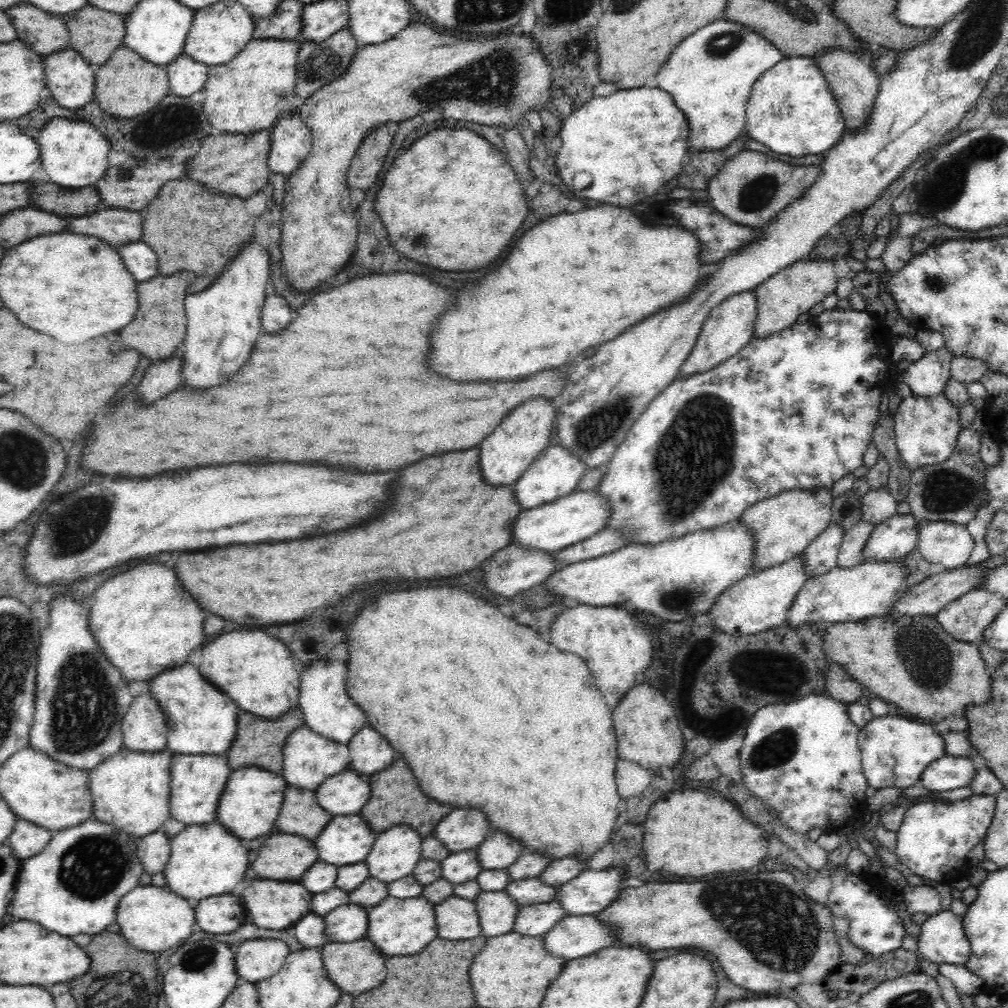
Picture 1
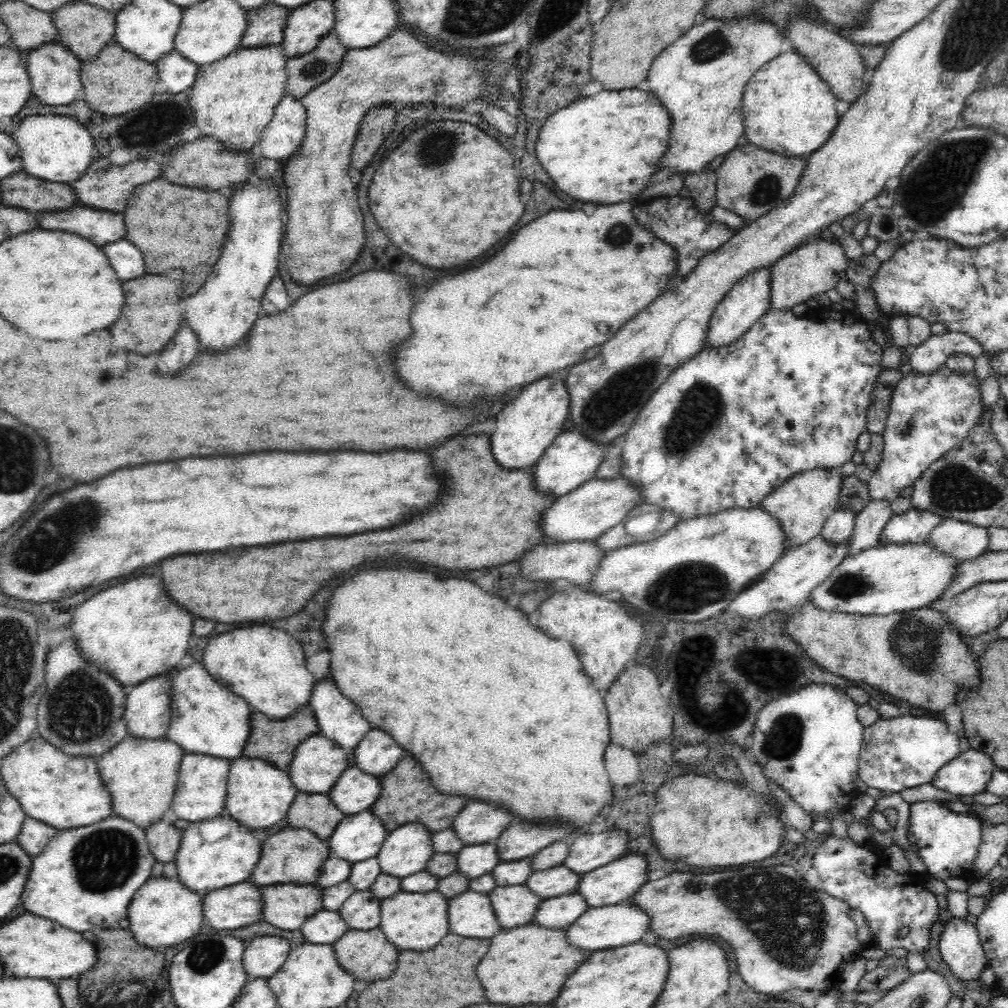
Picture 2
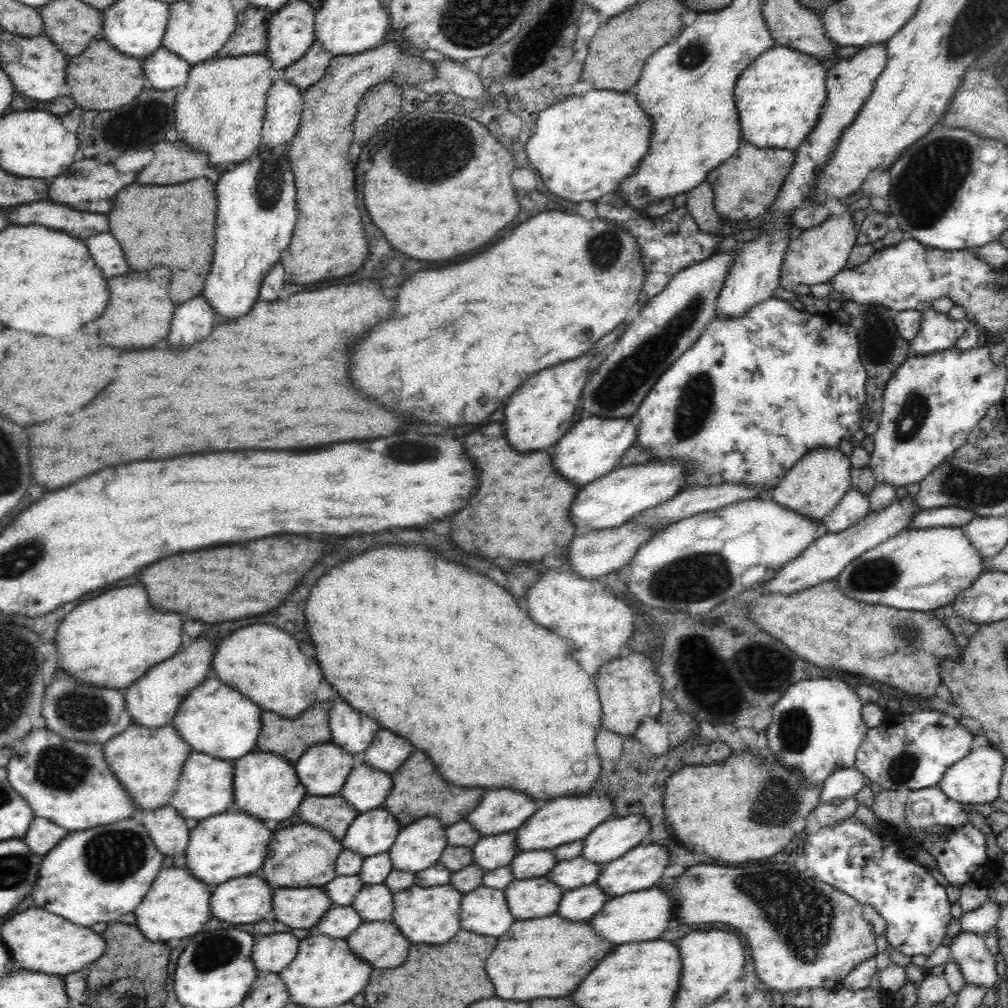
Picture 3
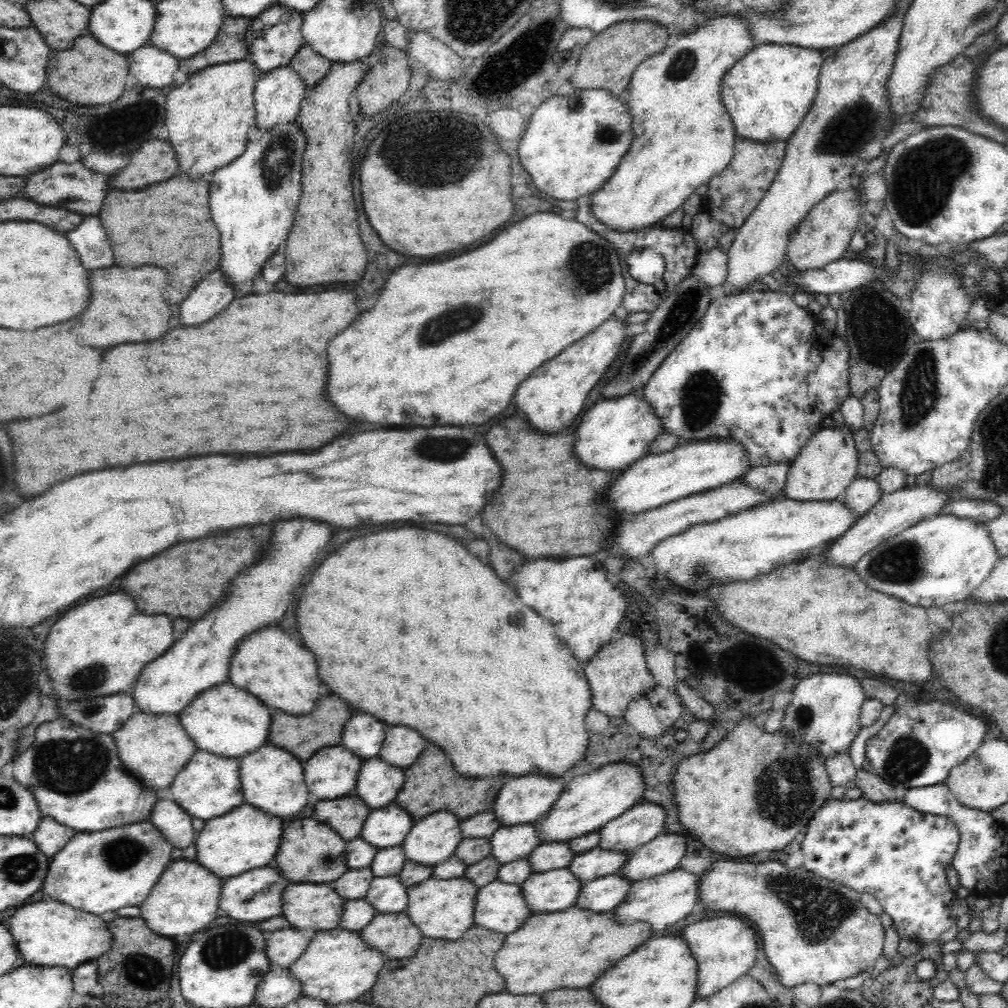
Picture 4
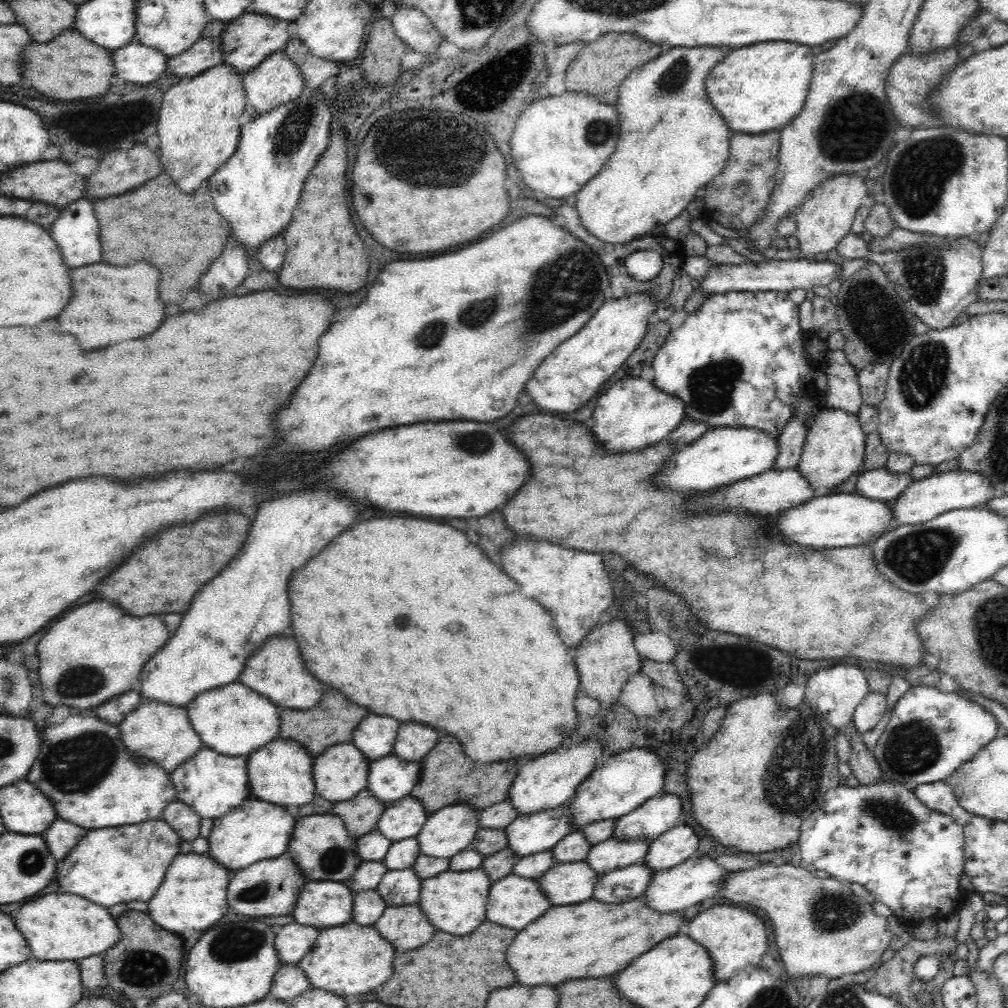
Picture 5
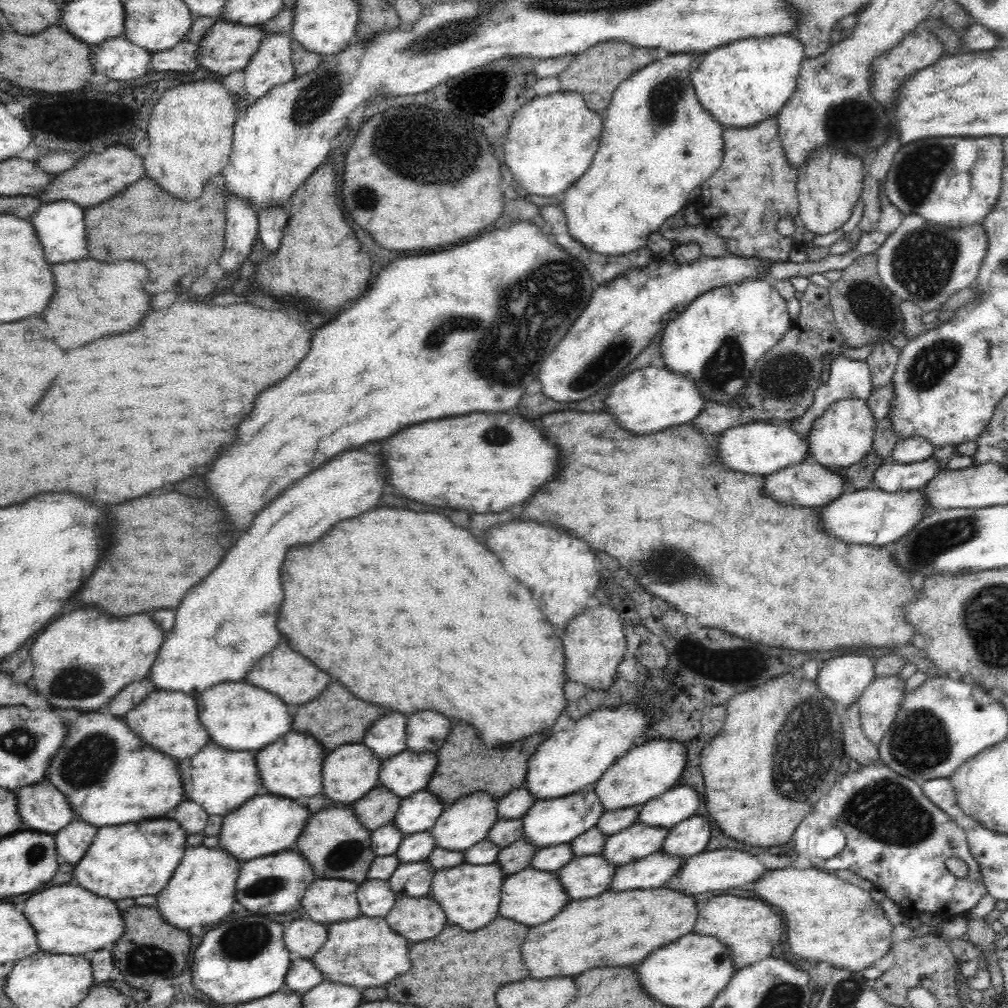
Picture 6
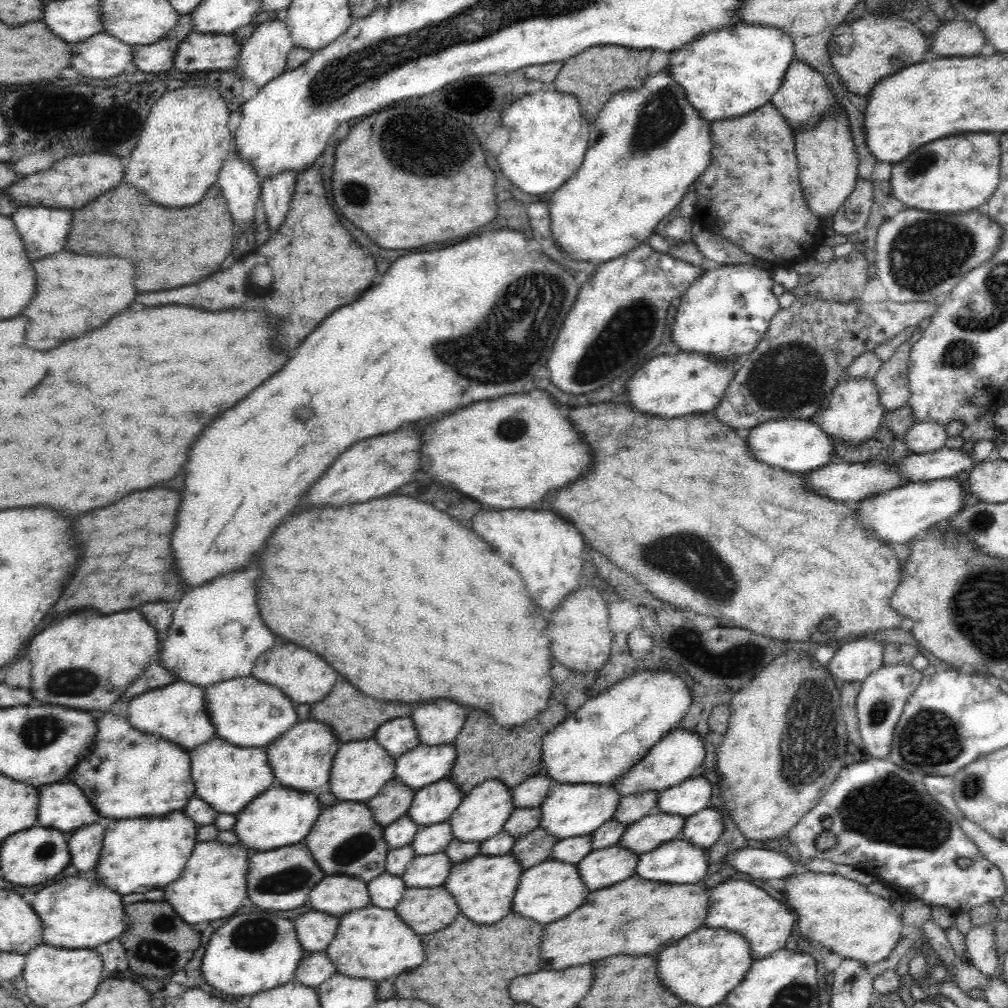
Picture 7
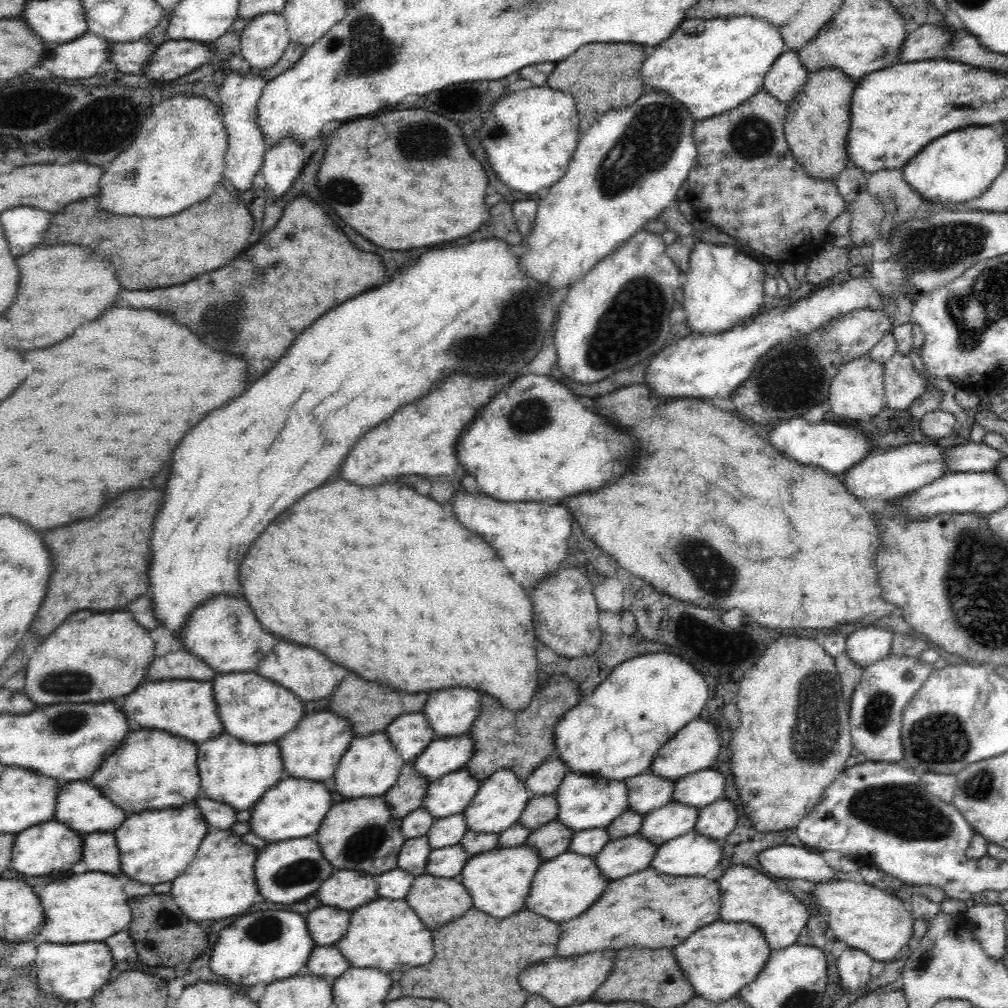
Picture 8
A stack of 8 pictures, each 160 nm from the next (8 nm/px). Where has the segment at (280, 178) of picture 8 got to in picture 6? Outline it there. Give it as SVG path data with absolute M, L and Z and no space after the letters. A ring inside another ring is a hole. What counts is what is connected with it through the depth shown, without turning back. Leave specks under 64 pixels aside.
M282 207L260 209L257 212L258 238L262 247L266 250L266 257L272 256L280 248L282 232L286 228L289 216L284 213Z

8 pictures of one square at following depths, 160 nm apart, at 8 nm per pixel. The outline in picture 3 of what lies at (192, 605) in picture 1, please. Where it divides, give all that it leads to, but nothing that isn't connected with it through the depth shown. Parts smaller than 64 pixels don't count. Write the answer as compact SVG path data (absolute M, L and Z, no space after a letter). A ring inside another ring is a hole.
M124 586L76 606L64 618L64 622L58 625L55 642L60 656L57 666L71 674L72 678L82 680L91 688L104 686L104 689L125 690L144 676L152 666L172 658L180 651L185 645L182 644L180 636L182 636L182 620L178 614L154 610L142 586Z

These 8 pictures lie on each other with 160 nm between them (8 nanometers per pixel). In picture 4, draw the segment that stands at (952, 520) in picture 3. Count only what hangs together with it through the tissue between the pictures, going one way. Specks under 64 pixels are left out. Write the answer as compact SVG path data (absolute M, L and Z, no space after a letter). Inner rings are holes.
M962 499L948 501L940 508L939 514L964 517L964 519L972 519L978 523L988 523L1002 511L1002 507L994 504L994 502Z

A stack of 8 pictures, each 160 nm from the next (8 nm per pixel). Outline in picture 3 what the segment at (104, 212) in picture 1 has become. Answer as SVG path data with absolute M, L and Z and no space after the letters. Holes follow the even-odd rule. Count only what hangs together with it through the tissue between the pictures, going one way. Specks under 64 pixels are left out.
M40 201L36 204L20 205L7 209L6 213L11 224L40 225L69 234L82 241L90 236L110 232L107 215L82 212L54 202Z

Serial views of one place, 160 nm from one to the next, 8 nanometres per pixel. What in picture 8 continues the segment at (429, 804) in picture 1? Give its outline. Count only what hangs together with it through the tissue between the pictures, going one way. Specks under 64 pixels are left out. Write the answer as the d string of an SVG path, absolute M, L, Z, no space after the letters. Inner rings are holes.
M564 675L543 678L530 704L519 711L510 711L490 695L481 694L478 716L467 733L474 742L474 753L462 770L471 774L478 784L498 770L510 770L518 779L528 779L536 768L555 756L554 728L581 699L576 683Z

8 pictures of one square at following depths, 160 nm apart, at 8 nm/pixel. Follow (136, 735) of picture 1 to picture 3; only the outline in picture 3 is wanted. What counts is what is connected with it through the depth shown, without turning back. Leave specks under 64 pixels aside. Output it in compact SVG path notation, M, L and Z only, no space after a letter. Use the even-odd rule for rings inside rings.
M198 638L192 644L185 644L172 658L157 664L134 684L126 688L124 700L132 724L144 725L150 729L170 725L182 698L192 688L196 688L198 684L202 684L206 678L213 674L212 654L214 654L214 642L210 644L202 638Z

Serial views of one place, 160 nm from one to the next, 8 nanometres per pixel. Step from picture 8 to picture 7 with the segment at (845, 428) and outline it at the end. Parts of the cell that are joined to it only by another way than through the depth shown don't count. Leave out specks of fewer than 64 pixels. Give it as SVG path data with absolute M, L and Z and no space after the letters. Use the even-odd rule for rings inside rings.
M794 418L784 420L771 420L757 424L748 429L748 435L744 438L748 453L772 468L780 468L789 473L804 473L827 465L832 459L835 447L828 435L820 431L820 427L810 419Z

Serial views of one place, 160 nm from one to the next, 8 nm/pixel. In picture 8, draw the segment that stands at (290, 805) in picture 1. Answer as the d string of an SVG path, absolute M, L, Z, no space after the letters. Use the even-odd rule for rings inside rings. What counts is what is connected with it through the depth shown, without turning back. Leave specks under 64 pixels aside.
M406 763L399 778L382 796L390 817L401 819L418 810L422 806L428 784L429 782L421 778L414 769L414 764Z

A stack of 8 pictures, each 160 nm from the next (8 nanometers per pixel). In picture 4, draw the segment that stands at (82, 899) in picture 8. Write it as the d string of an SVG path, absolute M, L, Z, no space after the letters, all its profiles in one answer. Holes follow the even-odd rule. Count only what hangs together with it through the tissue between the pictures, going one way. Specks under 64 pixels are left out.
M42 900L20 908L5 924L16 941L24 964L36 967L64 967L74 970L78 965L94 962L110 950L112 935L98 915L78 911L58 901Z

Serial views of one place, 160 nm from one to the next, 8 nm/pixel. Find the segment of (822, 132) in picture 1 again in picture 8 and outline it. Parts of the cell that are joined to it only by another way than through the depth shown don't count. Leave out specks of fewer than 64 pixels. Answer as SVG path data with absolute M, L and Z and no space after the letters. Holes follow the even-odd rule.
M749 16L718 17L717 19L686 19L672 34L670 40L660 44L641 68L641 79L646 89L663 90L682 102L696 121L712 118L731 111L752 100L762 92L766 73L784 54L785 42L779 28L766 19Z

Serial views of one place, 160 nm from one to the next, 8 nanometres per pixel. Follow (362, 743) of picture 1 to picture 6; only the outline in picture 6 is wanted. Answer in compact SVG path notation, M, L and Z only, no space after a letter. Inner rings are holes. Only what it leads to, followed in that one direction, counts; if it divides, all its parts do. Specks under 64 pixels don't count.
M420 712L406 718L406 747L414 753L434 753L444 745L454 725L438 712Z

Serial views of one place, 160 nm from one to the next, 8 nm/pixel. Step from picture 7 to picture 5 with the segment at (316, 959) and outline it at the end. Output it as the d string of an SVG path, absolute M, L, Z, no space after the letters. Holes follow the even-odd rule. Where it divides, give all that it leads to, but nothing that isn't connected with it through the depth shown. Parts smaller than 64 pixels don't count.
M280 964L270 982L268 997L289 1003L310 987L308 977L298 965Z

